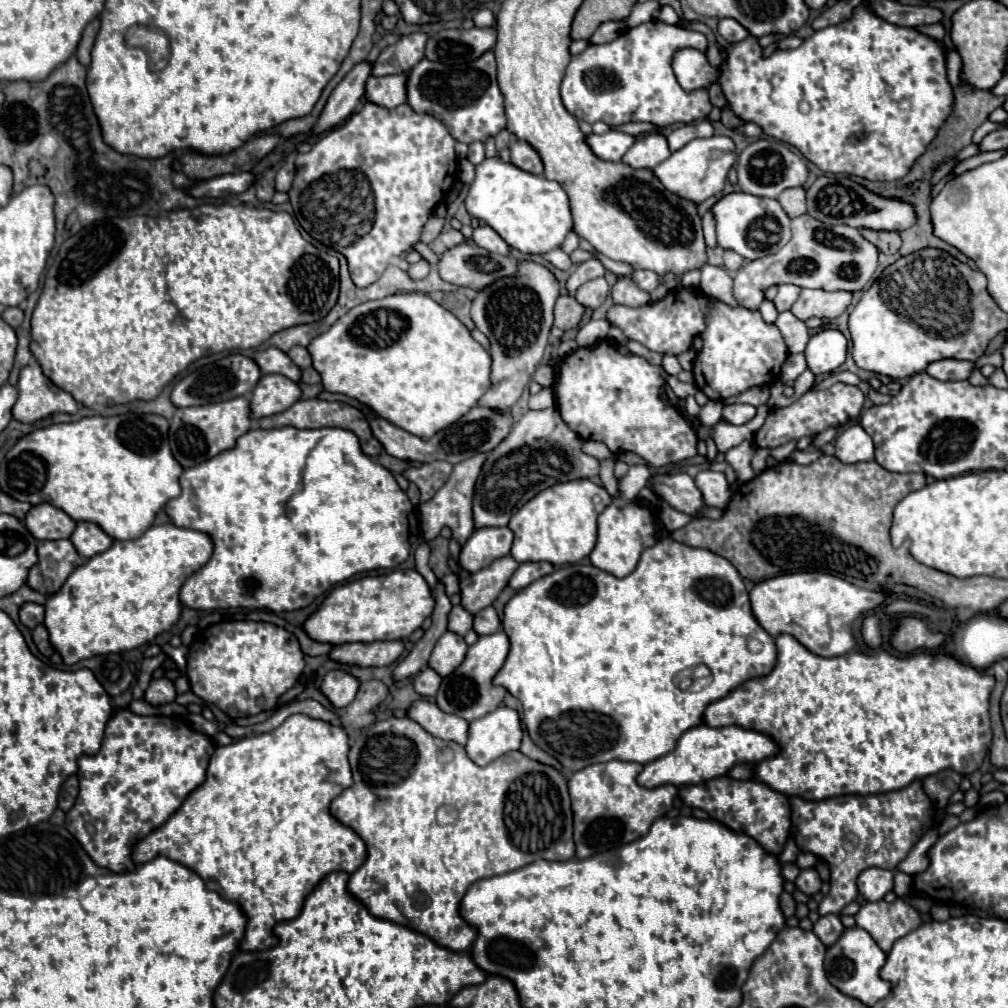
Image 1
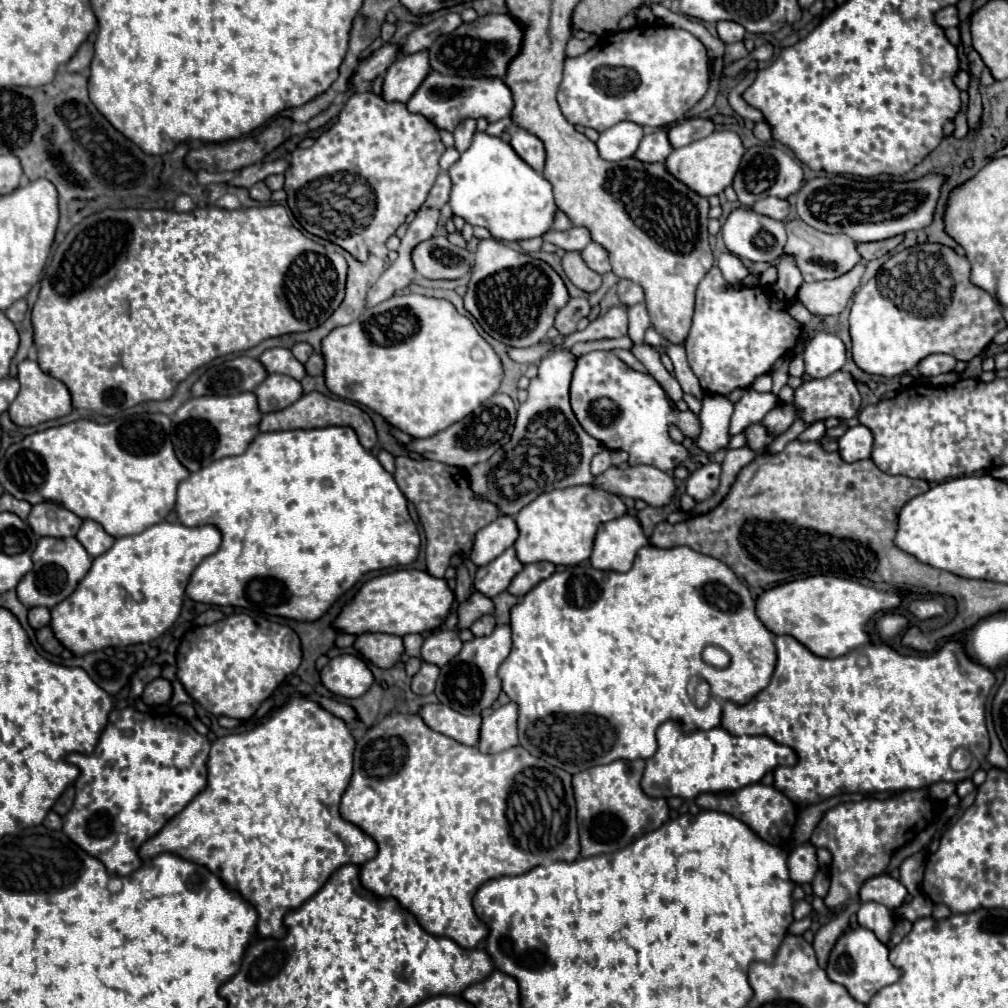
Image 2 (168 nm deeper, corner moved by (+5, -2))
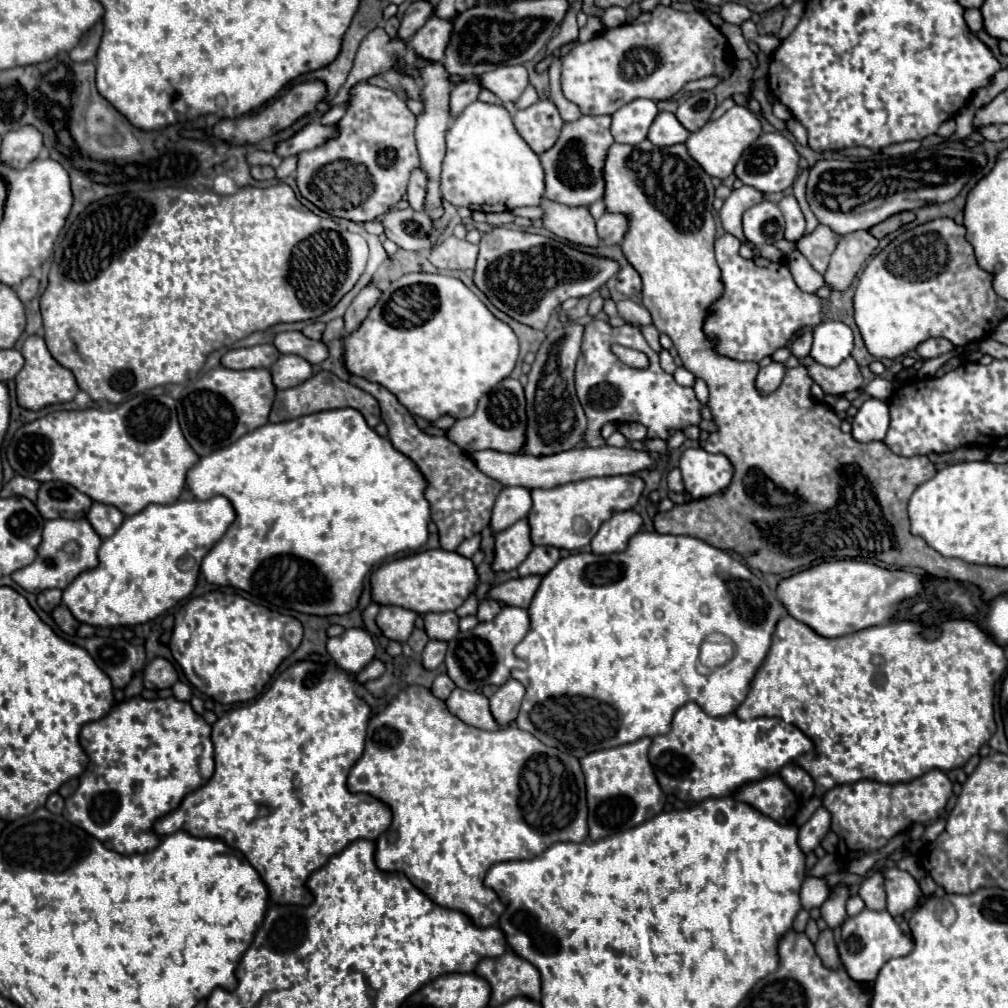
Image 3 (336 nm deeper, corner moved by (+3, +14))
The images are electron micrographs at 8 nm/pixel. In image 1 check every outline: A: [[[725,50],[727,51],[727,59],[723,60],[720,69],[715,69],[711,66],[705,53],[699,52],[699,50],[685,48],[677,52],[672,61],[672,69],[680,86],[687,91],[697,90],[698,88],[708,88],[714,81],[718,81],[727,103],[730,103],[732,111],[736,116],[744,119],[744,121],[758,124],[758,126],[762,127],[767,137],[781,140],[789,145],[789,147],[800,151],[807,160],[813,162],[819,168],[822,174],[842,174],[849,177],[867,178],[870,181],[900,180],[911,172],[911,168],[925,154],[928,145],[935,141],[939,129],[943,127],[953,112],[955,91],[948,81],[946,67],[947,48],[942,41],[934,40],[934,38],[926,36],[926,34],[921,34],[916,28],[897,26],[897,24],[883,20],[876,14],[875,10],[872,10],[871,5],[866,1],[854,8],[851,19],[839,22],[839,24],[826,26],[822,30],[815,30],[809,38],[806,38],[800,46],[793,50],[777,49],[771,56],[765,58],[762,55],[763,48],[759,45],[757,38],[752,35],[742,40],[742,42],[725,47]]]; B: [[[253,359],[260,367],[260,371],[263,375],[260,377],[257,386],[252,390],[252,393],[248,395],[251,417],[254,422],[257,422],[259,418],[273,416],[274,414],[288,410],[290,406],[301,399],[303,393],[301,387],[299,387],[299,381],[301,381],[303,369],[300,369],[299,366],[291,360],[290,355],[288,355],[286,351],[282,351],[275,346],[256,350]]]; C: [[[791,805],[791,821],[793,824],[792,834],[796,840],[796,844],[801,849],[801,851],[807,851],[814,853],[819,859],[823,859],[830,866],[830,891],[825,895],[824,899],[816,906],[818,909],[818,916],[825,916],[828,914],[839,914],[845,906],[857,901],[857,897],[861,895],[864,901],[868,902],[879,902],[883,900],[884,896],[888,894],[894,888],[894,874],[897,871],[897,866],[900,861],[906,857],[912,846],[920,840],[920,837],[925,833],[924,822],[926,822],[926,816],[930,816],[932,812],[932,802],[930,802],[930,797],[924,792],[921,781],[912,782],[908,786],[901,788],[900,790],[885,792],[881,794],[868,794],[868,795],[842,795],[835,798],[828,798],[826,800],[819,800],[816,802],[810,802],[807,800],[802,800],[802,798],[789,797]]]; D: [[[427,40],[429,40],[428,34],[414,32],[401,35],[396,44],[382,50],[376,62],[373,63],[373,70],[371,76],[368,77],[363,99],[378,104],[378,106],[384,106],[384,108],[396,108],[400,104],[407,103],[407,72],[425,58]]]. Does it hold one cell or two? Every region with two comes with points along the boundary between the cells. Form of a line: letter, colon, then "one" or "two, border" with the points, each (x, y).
A: one
B: two, border (262, 374), (281, 373), (298, 383)
C: two, border (894, 871), (882, 867), (867, 867), (856, 878), (859, 894)
D: two, border (406, 73), (401, 71), (380, 76), (371, 75)

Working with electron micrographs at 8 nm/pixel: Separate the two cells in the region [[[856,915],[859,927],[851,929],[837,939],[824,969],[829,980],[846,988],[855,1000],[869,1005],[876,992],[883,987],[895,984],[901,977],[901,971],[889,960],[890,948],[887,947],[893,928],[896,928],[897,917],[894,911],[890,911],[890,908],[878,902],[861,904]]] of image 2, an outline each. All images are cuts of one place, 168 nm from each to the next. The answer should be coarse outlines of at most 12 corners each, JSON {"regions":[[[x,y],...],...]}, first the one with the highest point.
{"regions":[[[865,902],[856,915],[881,943],[889,944],[897,917],[878,902]],[[868,928],[842,934],[825,973],[869,1005],[899,981],[890,948]]]}

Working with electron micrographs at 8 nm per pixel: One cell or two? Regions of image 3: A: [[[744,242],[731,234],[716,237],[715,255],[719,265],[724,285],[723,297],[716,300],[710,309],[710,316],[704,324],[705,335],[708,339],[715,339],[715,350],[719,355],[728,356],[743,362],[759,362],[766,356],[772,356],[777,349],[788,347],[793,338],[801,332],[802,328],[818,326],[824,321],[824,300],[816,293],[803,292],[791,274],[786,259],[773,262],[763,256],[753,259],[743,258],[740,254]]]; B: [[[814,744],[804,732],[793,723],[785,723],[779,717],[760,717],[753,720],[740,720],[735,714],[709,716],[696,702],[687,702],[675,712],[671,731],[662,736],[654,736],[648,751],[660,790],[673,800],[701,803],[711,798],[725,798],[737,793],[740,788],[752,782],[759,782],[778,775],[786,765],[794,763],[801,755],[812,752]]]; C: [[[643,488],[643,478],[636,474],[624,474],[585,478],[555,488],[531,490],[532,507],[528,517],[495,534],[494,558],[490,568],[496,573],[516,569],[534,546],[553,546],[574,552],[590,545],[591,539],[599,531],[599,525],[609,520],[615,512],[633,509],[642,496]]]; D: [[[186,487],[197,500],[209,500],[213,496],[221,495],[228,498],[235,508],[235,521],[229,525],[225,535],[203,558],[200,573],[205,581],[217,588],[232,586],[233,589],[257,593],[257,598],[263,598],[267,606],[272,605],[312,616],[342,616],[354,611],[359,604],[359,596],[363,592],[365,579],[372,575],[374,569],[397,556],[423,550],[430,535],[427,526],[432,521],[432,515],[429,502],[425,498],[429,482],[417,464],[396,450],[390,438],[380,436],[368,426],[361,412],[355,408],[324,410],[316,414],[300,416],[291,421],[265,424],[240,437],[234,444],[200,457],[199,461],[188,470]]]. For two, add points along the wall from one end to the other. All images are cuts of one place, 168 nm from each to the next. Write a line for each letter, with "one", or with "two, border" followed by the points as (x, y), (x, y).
A: one
B: one
C: two, border (528, 517), (527, 523), (530, 528), (530, 539), (534, 545)
D: one

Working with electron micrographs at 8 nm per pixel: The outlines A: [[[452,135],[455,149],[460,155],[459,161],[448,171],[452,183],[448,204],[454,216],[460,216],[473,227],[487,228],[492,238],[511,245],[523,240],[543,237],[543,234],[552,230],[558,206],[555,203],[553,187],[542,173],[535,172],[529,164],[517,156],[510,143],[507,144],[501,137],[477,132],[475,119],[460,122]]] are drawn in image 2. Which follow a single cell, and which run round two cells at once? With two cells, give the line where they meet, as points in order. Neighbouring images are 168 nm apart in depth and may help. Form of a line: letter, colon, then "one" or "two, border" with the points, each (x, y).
A: two, border (476, 131), (468, 147), (460, 155)

